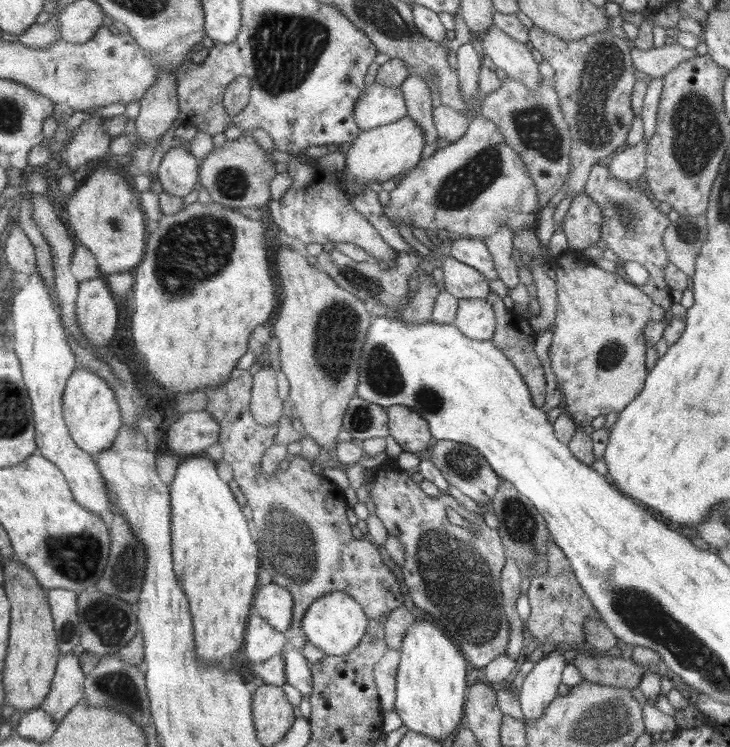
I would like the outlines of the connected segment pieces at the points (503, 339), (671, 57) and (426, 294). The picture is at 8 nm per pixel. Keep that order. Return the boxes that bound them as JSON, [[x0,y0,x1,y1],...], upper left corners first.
[[486,290,547,409],[631,43,699,78],[401,273,441,323]]

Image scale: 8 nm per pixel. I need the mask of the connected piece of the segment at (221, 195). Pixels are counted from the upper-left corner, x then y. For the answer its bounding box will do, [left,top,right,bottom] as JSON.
[198,135,278,208]

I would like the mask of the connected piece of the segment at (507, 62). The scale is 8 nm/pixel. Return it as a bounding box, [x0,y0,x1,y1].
[477,25,542,91]

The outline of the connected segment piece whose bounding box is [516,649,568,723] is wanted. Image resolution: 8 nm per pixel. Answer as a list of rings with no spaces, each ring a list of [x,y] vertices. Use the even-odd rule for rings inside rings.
[[[555,649],[544,655],[524,677],[522,687],[516,691],[525,718],[524,722],[539,719],[548,704],[556,698],[562,670],[567,663],[563,651]]]

